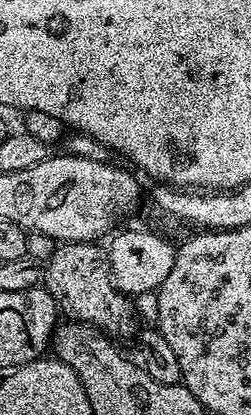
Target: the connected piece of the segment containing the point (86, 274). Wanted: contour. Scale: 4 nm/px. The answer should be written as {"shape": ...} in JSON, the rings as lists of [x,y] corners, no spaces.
{"shape":[[[85,241],[82,243],[60,243],[56,252],[46,260],[46,266],[42,271],[42,283],[54,297],[56,306],[61,316],[78,323],[89,323],[97,327],[109,337],[116,335],[135,336],[138,331],[136,327],[136,311],[132,308],[133,300],[121,293],[112,284],[112,270],[108,260],[108,252],[99,242]]]}

